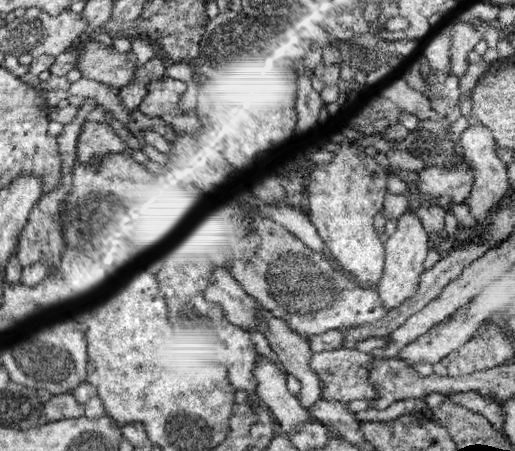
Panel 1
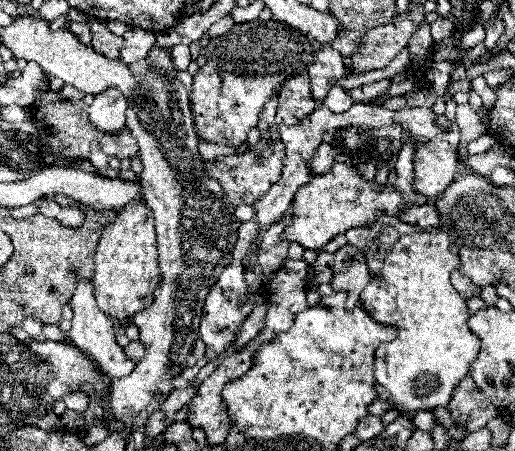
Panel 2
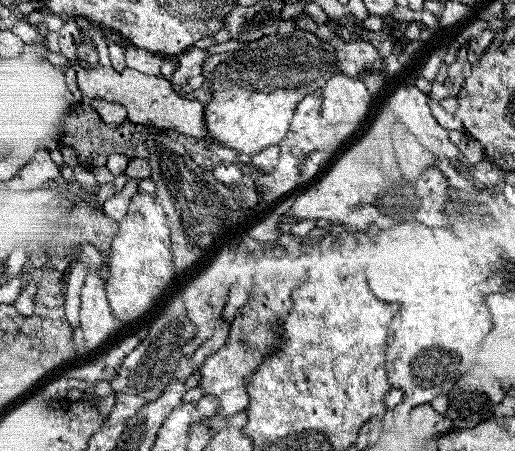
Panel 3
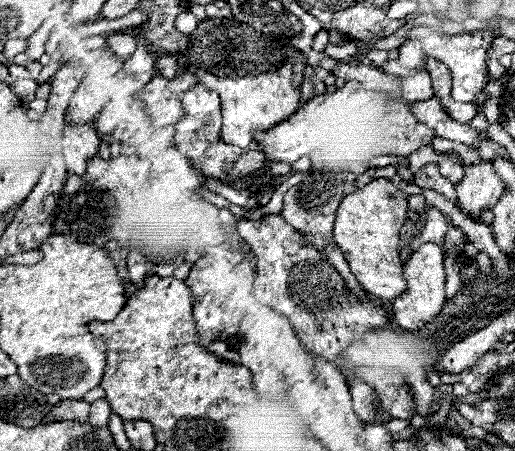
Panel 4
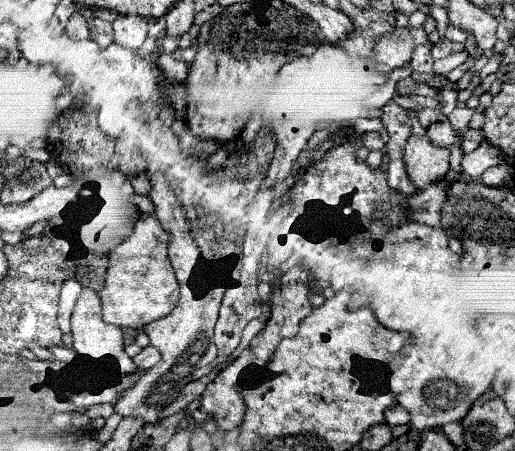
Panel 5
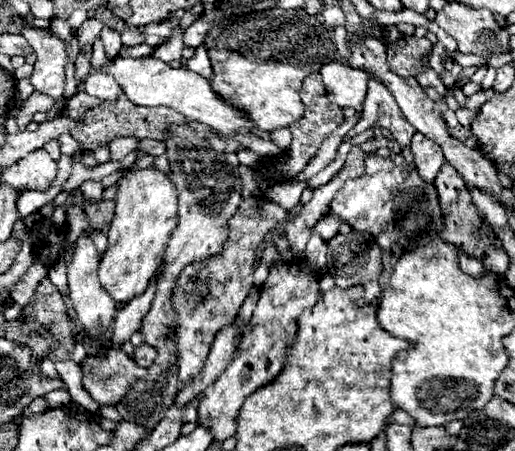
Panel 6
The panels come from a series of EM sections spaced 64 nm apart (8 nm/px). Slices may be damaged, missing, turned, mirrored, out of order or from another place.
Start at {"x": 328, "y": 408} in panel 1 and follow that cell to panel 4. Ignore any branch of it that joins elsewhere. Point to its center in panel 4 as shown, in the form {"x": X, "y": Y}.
{"x": 377, "y": 439}

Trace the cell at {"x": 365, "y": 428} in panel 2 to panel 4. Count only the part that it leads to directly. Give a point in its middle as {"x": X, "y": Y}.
{"x": 139, "y": 432}

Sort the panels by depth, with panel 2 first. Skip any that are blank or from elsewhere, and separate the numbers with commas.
2, 5, 3, 6, 4, 1

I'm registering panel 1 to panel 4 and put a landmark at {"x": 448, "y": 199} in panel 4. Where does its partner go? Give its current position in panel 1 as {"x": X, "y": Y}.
{"x": 426, "y": 177}

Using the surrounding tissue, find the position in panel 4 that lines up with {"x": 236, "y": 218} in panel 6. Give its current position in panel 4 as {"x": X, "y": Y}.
{"x": 283, "y": 229}

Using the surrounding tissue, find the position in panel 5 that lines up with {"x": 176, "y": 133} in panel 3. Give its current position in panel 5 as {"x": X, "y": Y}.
{"x": 165, "y": 123}

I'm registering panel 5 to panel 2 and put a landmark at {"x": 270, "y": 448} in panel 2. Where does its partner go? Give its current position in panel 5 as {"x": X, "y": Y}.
{"x": 277, "y": 445}

